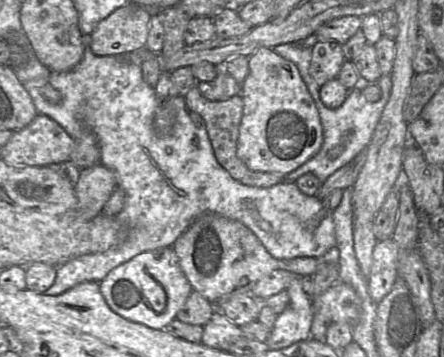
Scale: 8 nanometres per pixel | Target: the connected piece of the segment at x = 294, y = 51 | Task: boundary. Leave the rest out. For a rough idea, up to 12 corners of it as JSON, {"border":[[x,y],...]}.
{"border":[[312,40],[272,48],[298,68],[313,100],[320,87],[310,74]]}

